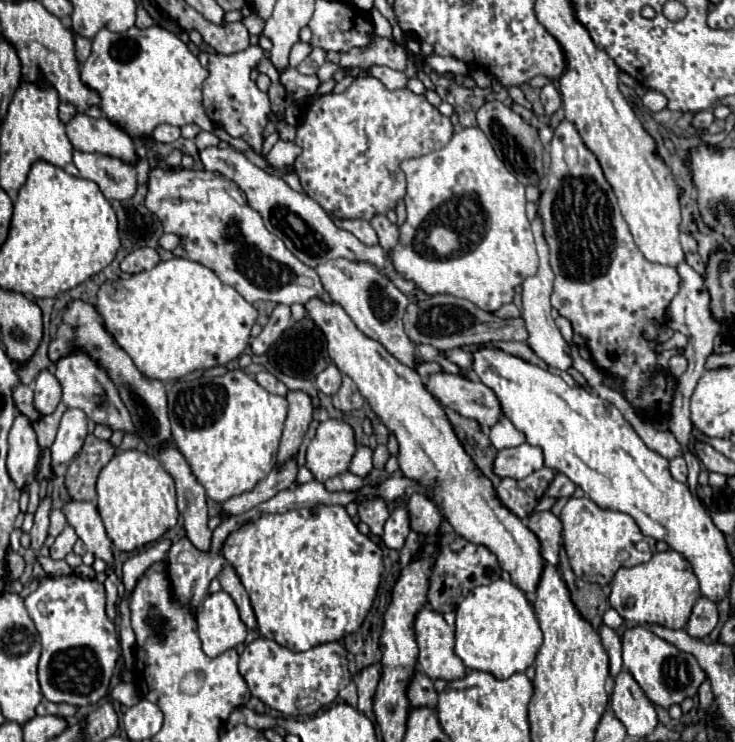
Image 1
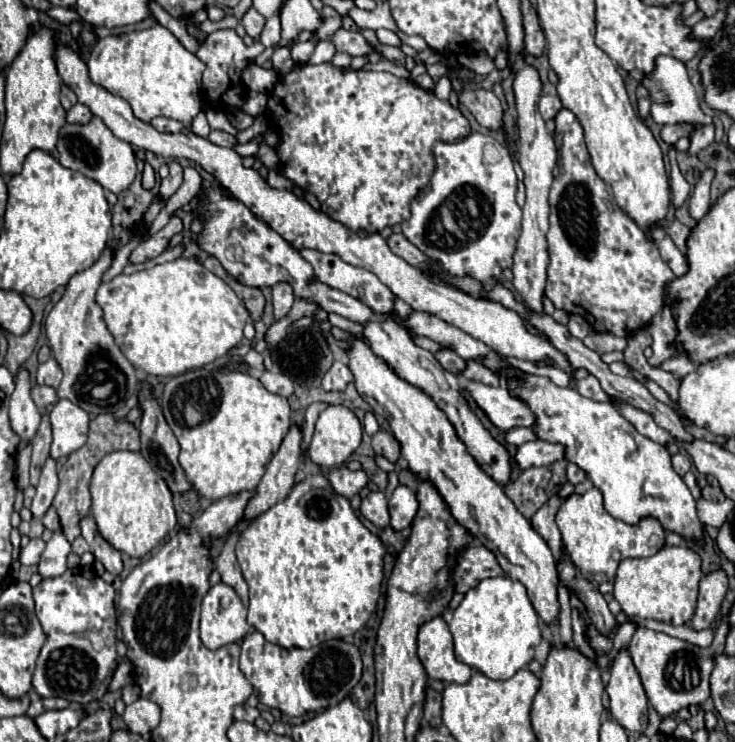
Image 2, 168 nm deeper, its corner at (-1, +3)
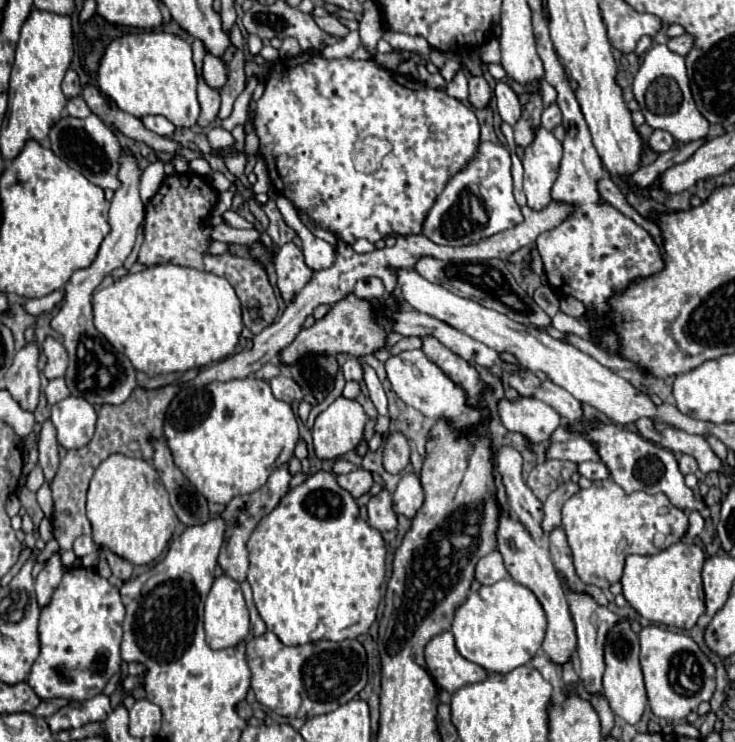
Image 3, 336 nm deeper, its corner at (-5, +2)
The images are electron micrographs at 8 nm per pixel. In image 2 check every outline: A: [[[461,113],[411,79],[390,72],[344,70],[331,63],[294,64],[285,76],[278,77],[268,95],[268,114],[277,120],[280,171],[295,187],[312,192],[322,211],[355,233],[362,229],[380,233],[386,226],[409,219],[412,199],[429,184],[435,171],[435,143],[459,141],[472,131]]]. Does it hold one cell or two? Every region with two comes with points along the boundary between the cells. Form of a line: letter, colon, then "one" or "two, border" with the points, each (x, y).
A: one

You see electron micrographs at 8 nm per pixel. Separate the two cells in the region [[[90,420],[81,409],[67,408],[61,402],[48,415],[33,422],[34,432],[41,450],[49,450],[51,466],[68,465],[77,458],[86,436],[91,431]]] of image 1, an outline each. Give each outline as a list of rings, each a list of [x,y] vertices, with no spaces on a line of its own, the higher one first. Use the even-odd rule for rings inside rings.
[[[61,402],[52,413],[41,415],[36,422],[33,422],[34,432],[36,432],[39,447],[42,451],[49,450],[50,446],[54,444],[57,428],[66,408]]]
[[[66,408],[62,414],[54,444],[49,448],[49,458],[51,466],[56,467],[60,464],[68,465],[74,458],[77,458],[86,436],[91,431],[90,420],[81,409]]]

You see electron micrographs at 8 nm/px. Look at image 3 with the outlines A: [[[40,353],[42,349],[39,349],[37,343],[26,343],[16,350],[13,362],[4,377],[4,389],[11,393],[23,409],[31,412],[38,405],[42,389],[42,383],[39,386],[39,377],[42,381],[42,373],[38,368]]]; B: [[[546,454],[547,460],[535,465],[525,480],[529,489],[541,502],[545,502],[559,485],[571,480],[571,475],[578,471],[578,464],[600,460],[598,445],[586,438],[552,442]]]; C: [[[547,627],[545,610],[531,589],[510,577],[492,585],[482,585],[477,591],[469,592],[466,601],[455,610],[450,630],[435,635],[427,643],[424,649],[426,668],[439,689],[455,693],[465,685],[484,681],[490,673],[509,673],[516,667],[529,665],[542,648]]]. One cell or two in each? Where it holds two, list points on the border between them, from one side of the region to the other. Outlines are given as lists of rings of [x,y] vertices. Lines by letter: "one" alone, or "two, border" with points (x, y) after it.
A: one
B: two, border (547, 459), (559, 458), (562, 460), (573, 460), (578, 463)
C: two, border (450, 629), (458, 652), (467, 659), (482, 666), (488, 673)

